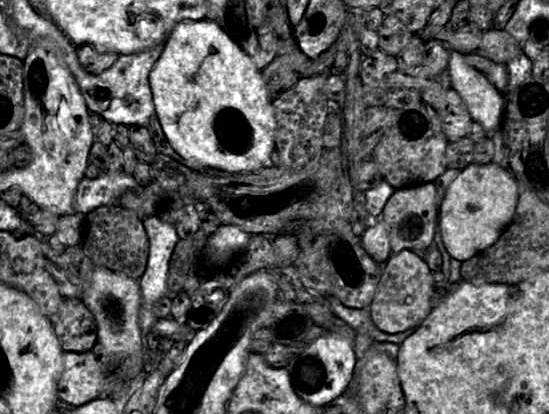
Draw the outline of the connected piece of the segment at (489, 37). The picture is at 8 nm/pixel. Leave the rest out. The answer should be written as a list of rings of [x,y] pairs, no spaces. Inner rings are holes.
[[[491,28],[483,31],[479,48],[474,52],[495,63],[507,64],[523,52],[523,48],[503,29]]]

